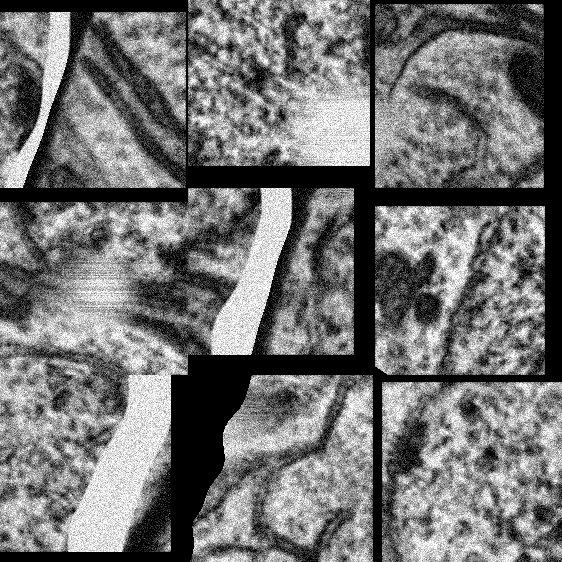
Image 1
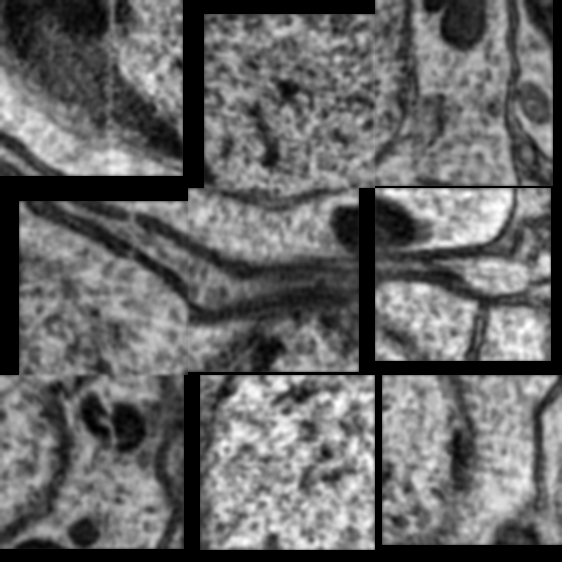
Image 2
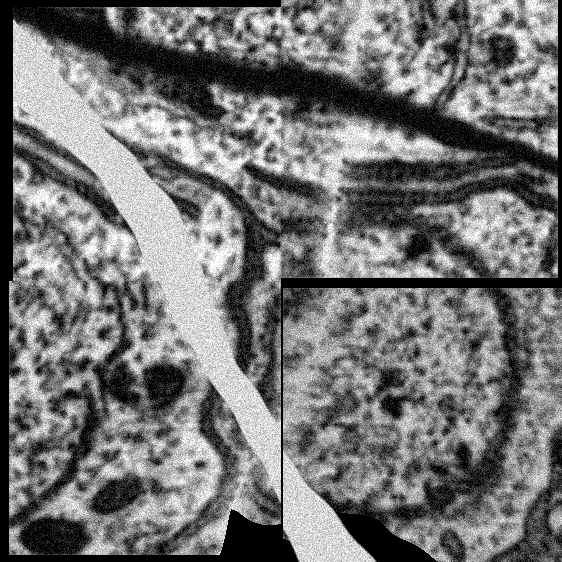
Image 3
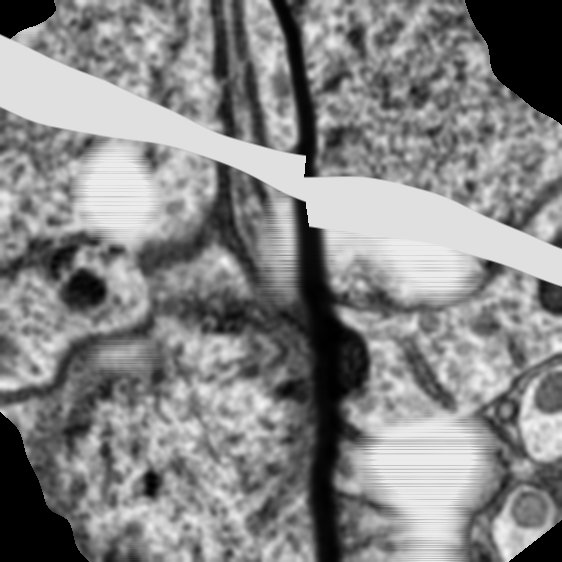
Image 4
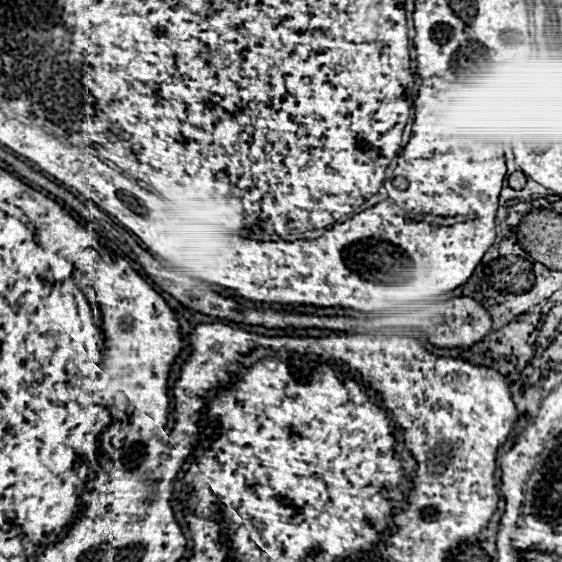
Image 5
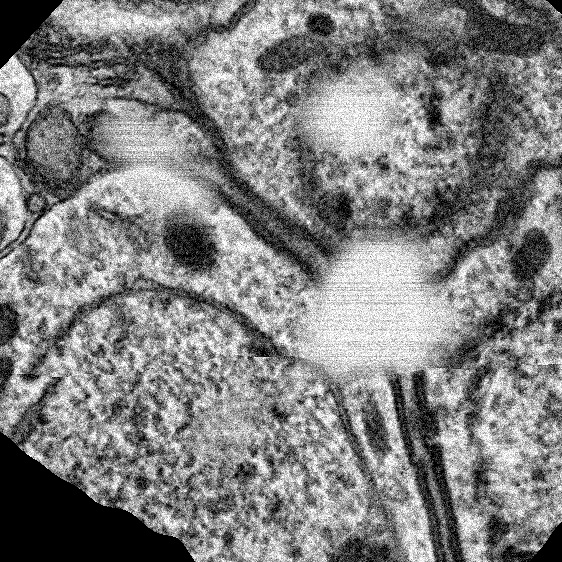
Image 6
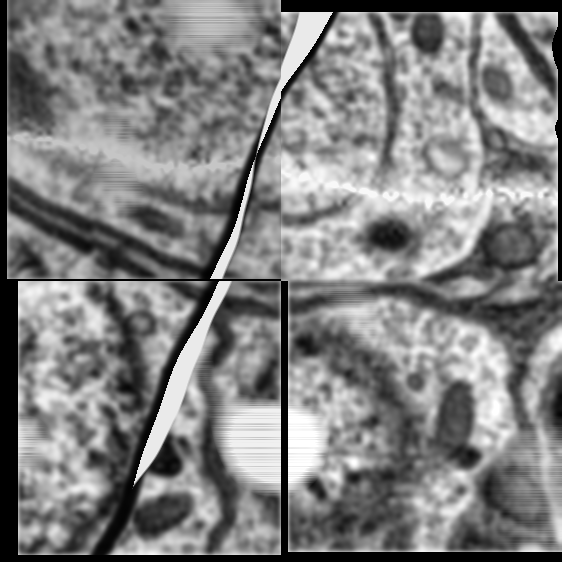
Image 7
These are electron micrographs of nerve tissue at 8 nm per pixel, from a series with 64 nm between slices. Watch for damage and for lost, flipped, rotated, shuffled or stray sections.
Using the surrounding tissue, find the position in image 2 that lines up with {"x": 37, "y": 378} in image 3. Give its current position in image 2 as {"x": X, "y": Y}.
{"x": 12, "y": 395}

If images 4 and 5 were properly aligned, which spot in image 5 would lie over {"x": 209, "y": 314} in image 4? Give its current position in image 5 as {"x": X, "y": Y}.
{"x": 232, "y": 365}

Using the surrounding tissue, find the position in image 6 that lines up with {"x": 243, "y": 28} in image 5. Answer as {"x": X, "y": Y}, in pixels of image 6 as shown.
{"x": 172, "y": 501}

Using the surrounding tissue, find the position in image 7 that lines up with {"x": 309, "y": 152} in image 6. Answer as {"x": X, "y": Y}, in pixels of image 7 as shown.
{"x": 366, "y": 356}

